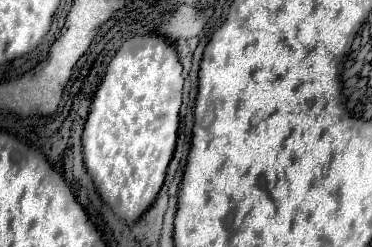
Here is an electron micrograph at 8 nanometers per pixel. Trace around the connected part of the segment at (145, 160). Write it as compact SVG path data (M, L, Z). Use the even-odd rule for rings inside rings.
M134 36L122 44L122 48L110 60L100 88L94 94L90 104L90 114L84 124L82 134L82 154L88 174L94 180L94 186L100 198L112 208L112 212L126 220L128 224L136 222L156 200L166 168L172 160L178 132L178 114L182 106L182 64L174 46L162 36Z

